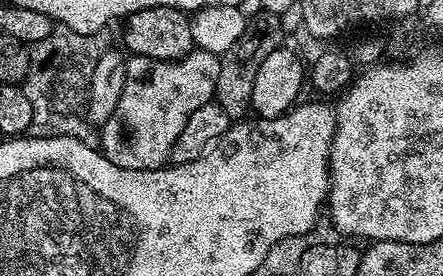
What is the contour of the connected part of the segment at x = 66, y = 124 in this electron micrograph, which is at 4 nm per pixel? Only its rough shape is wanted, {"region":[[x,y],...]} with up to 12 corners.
{"region":[[54,28],[24,81],[41,137],[89,139],[82,113],[109,29]]}

